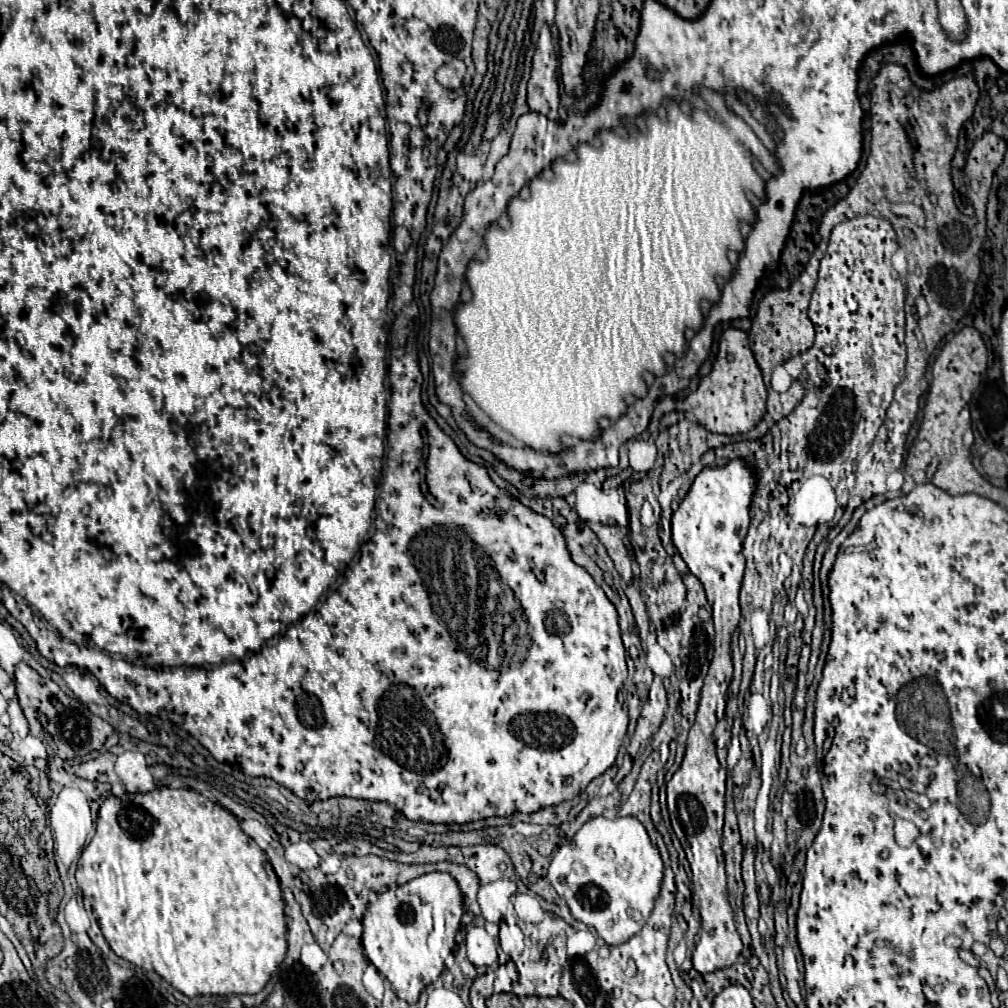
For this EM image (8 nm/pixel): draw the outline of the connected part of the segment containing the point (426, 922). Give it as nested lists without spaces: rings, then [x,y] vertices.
[[[426,873],[402,887],[388,889],[364,911],[364,953],[406,1003],[416,1003],[422,989],[442,973],[444,959],[456,945],[454,937],[460,929],[460,913],[462,893],[448,873]]]

